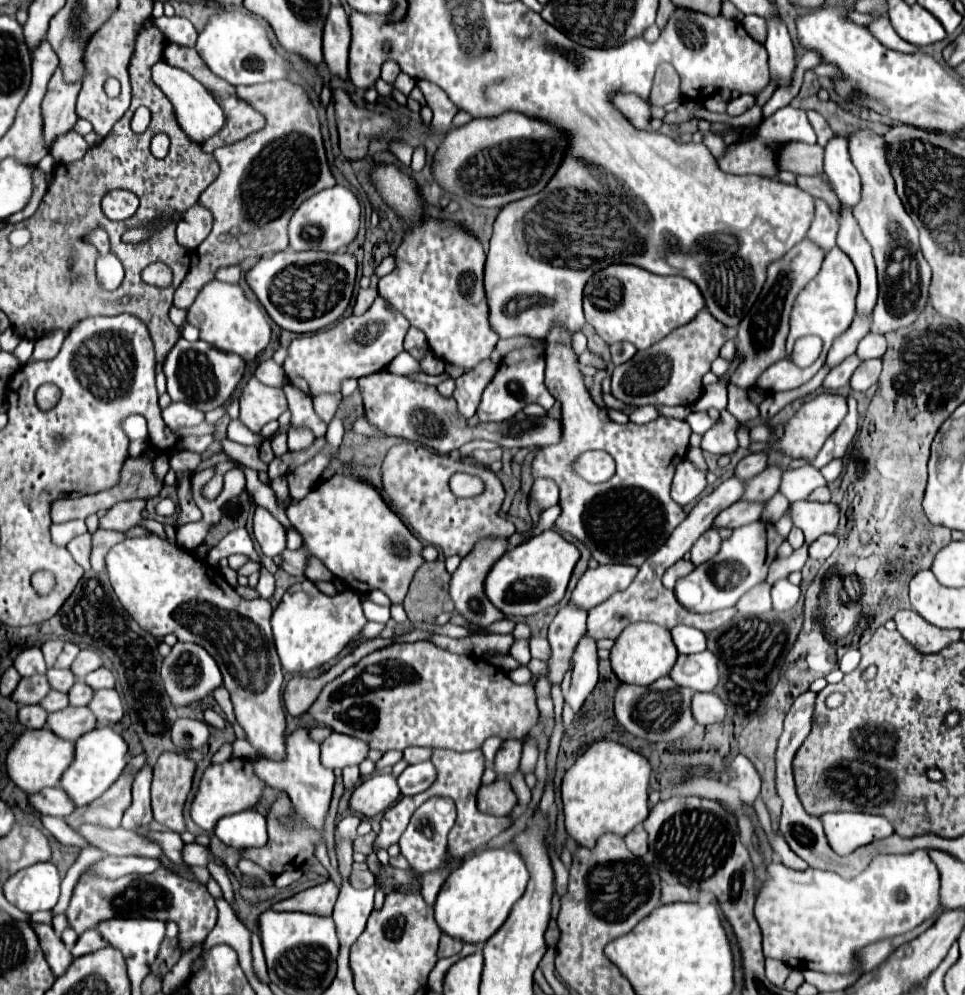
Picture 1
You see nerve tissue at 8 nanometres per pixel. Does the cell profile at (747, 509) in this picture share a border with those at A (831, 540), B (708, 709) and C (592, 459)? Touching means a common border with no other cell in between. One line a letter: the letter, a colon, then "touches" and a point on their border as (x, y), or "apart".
A: apart
B: apart
C: apart

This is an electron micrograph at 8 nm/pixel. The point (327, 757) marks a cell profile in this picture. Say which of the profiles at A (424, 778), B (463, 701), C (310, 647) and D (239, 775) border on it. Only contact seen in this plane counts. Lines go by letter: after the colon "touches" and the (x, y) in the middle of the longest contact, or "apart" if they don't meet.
A: apart
B: touches (353, 736)
C: apart
D: apart

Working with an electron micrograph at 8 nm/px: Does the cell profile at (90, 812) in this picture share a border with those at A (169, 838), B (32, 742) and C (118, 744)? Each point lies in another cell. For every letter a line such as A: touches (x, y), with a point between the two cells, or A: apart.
A: apart
B: apart
C: touches (102, 794)

